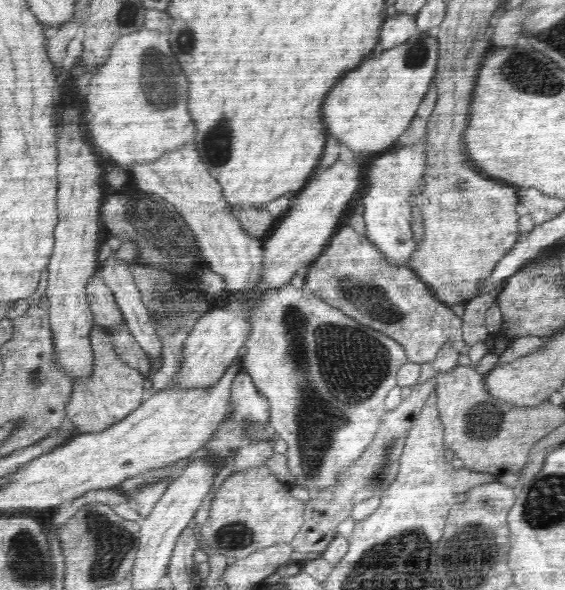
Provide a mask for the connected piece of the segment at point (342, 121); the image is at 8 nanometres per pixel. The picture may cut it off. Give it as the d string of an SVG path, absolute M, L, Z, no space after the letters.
M438 28L428 29L420 35L410 37L402 45L396 45L386 51L376 50L372 59L362 61L362 65L358 69L350 71L330 91L330 95L326 97L326 101L322 105L328 137L334 137L340 145L346 145L350 151L356 151L356 153L374 153L391 147L416 117L419 103L424 99L429 90L429 83L437 72L438 32Z

